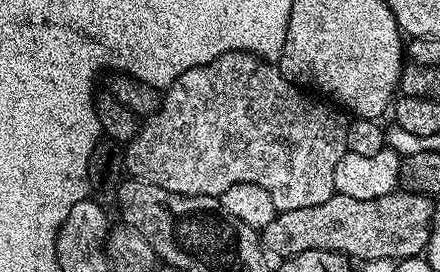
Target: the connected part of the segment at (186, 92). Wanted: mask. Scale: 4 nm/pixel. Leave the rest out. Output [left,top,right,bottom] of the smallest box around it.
[124,52,347,212]

